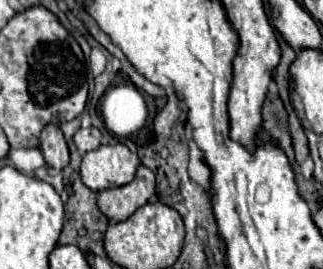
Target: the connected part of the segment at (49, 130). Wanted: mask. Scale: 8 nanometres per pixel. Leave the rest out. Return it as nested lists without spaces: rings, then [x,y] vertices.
[[[48,124],[42,134],[40,134],[40,150],[44,154],[44,160],[48,166],[62,170],[68,166],[70,162],[70,154],[68,154],[68,146],[66,140],[62,136],[62,130],[54,124]]]

